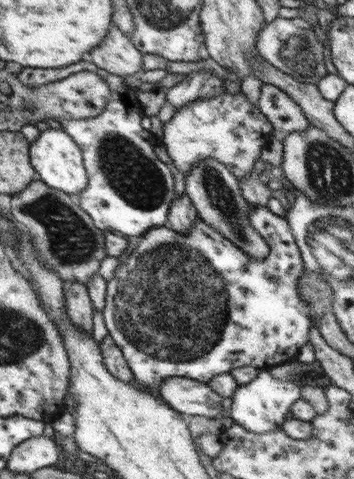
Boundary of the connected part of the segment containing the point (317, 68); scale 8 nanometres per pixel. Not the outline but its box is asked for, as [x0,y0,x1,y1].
[257,17,328,85]

